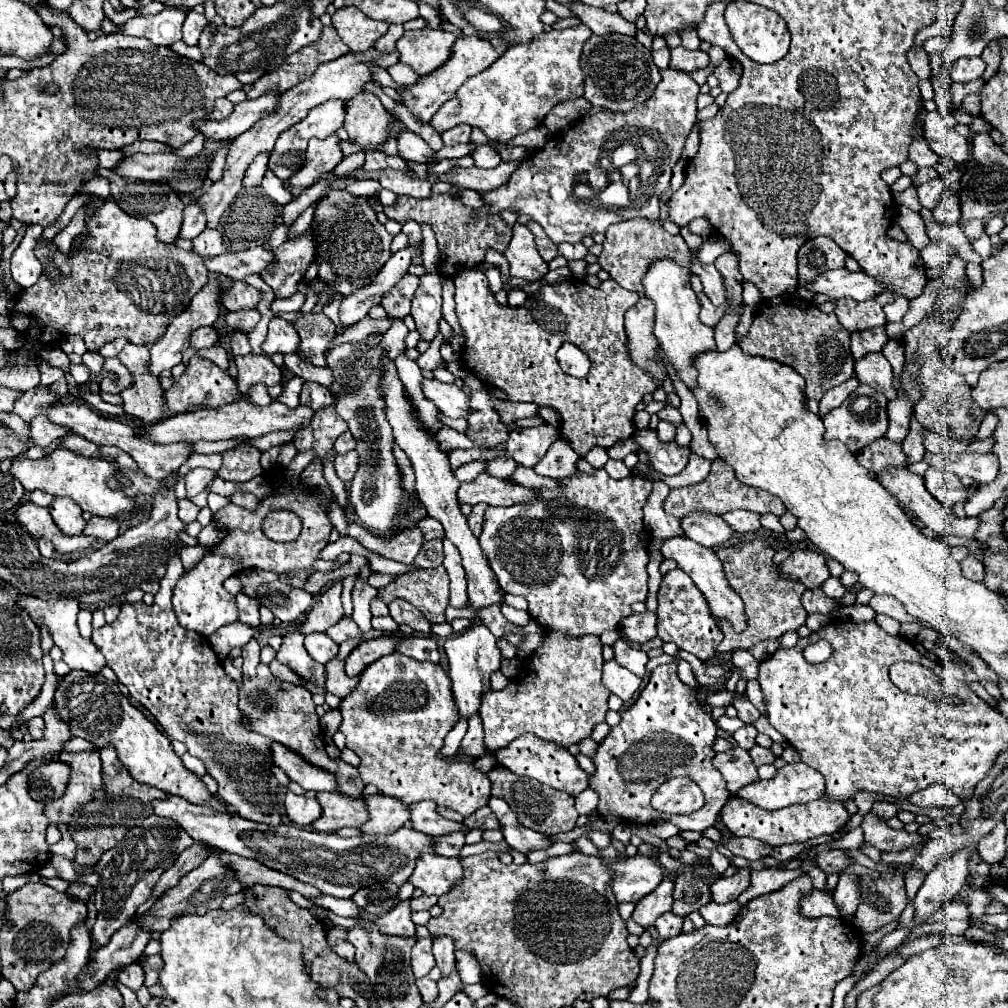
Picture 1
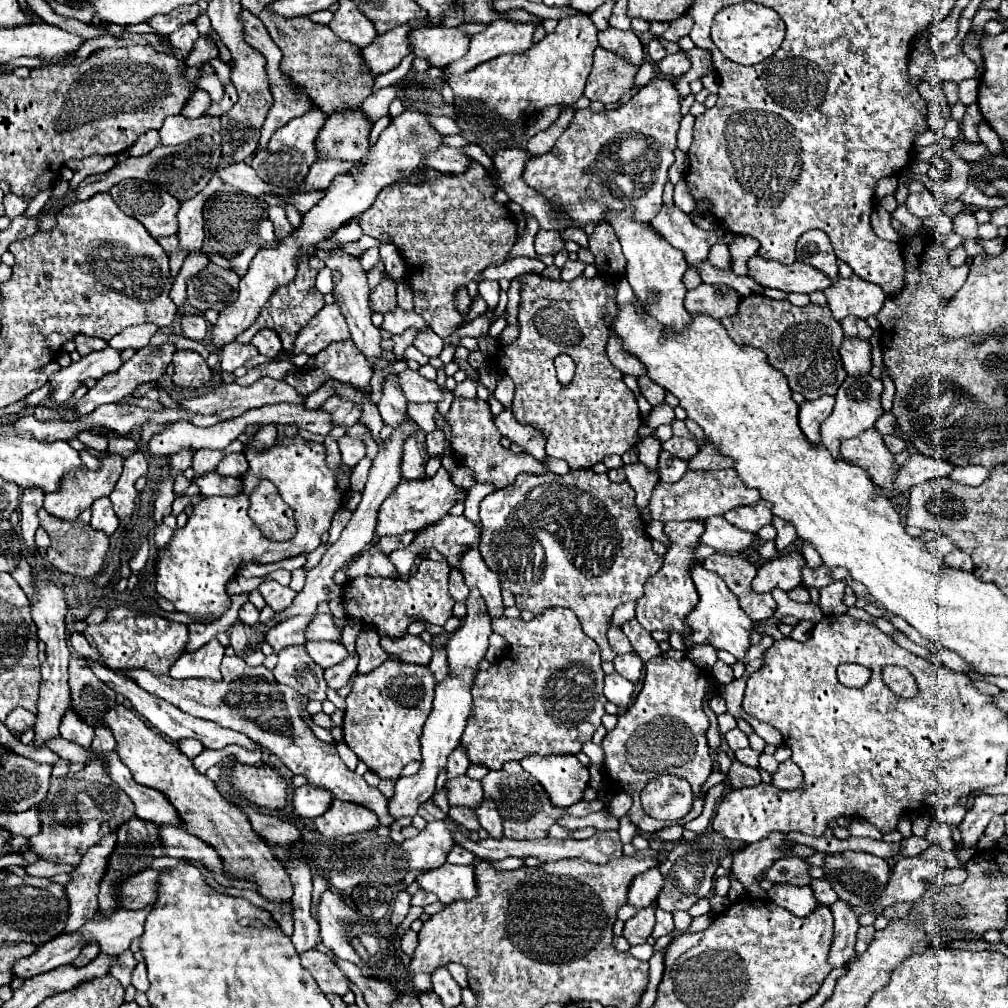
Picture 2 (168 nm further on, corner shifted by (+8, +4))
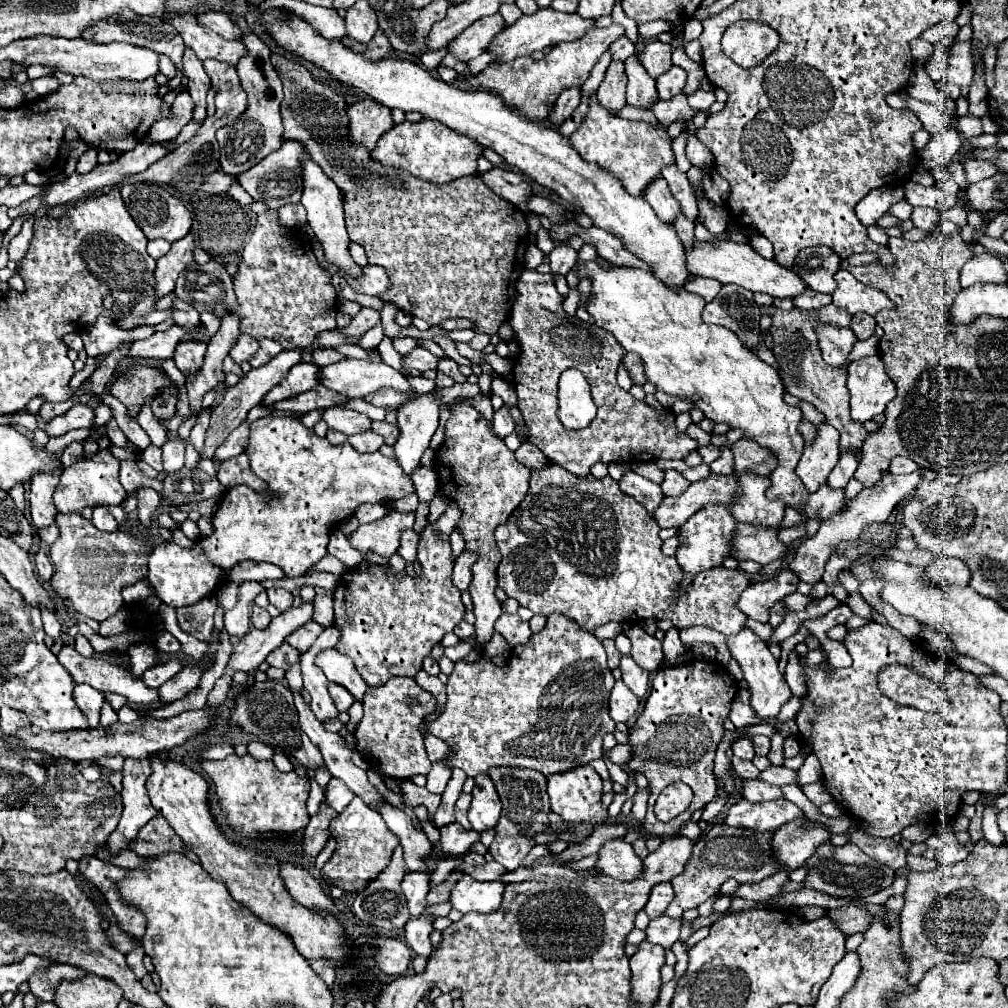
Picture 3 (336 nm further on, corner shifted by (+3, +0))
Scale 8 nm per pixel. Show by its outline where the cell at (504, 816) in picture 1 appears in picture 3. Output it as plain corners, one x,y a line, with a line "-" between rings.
479,774
475,778
475,788
471,792
473,802
469,808
469,822
473,830
485,832
497,826
501,816
501,802
497,798
495,786
487,774

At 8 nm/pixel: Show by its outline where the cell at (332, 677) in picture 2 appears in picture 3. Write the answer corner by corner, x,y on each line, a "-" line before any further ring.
335,682
329,684
329,694
331,694
331,698
333,698
333,702
335,702
339,712
347,712
349,706
353,704
353,700
355,700
353,694
349,694
349,690
345,690
343,686
339,686

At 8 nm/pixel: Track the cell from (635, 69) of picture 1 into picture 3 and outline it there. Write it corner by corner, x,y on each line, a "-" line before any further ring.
613,60
605,72
605,80
597,90
599,104
609,112
621,110
625,106
625,88
627,88
627,76
623,62

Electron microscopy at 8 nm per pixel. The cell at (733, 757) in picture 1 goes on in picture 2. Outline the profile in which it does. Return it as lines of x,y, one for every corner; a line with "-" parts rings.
732,762
730,772
728,772
728,780
730,780
732,788
748,788
748,786
762,784
758,768
748,768
740,762

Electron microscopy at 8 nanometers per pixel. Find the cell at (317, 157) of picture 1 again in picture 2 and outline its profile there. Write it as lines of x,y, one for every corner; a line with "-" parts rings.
342,110
324,122
318,140
318,158
340,158
340,160
362,160
370,148
372,122
362,110

